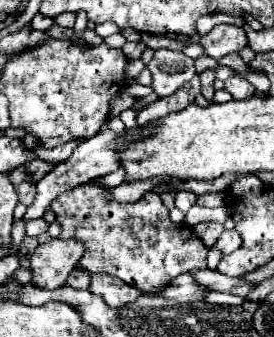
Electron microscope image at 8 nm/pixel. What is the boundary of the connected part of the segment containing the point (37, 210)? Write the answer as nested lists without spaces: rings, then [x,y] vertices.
[[[103,125],[103,127],[101,127],[101,133],[97,133],[97,135],[91,137],[91,139],[87,139],[85,143],[81,143],[81,145],[73,151],[73,155],[71,155],[67,161],[57,163],[55,169],[53,169],[51,173],[47,173],[47,175],[37,183],[37,197],[35,197],[33,205],[27,207],[27,213],[23,215],[23,221],[27,223],[27,221],[31,221],[31,219],[43,217],[45,211],[47,211],[47,207],[51,205],[51,201],[53,201],[57,195],[61,195],[61,193],[65,193],[65,191],[69,191],[69,189],[73,189],[73,187],[77,187],[77,185],[83,185],[83,183],[87,183],[87,181],[93,181],[93,179],[97,179],[97,177],[103,177],[103,175],[107,175],[111,169],[113,169],[113,171],[119,169],[119,165],[117,165],[117,153],[113,153],[113,149],[109,149],[109,129],[107,129],[107,125]]]

